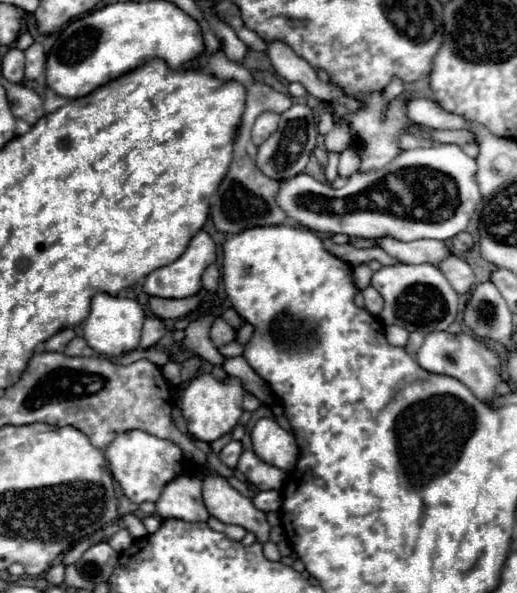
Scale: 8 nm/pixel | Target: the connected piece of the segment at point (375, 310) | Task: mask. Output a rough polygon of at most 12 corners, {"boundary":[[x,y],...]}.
{"boundary":[[373,286],[361,290],[367,310],[373,316],[381,312],[383,298]]}

